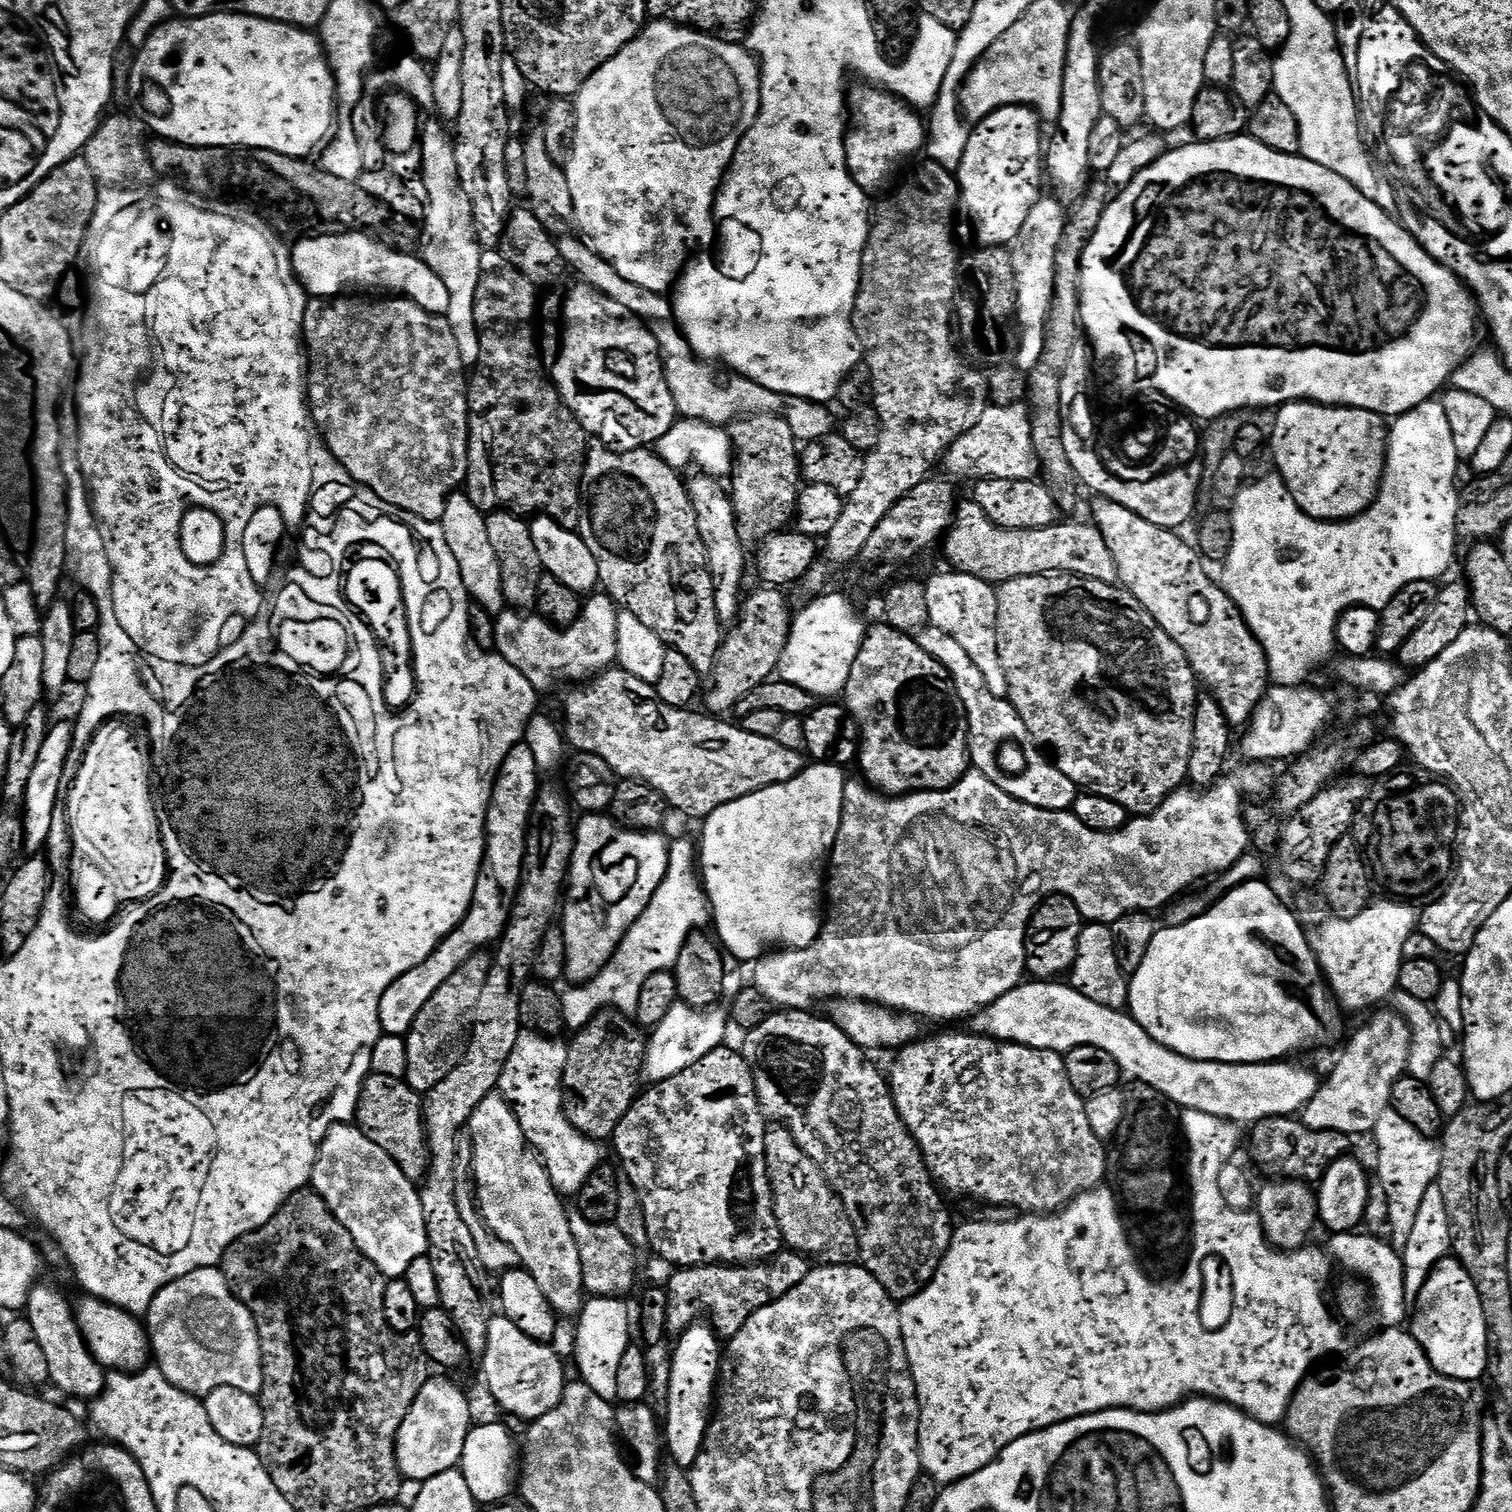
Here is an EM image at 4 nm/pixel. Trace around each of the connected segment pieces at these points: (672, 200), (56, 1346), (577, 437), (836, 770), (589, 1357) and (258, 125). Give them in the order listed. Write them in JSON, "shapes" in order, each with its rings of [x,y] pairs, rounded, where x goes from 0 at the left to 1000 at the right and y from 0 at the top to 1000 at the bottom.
{"shapes":[[[[442,12],[432,13],[388,54],[385,60],[381,62],[380,68],[382,75],[382,86],[380,89],[378,104],[376,105],[373,114],[377,120],[377,131],[380,131],[380,150],[389,163],[421,192],[427,194],[441,194],[448,187],[451,178],[456,174],[454,172],[462,164],[468,164],[471,161],[471,155],[475,150],[472,145],[474,128],[479,121],[479,116],[484,108],[493,86],[499,83],[503,75],[503,44],[501,38],[489,28],[483,29],[474,24],[468,24],[466,21],[461,21],[459,19],[448,16]]],[[[24,849],[19,857],[17,872],[22,877],[22,882],[30,895],[30,901],[33,903],[32,913],[38,915],[45,923],[54,923],[60,927],[69,920],[69,903],[65,901],[58,892],[53,876],[50,874],[50,865],[34,849]]],[[[320,165],[317,168],[317,189],[315,195],[315,217],[317,219],[317,240],[314,241],[315,249],[311,251],[311,272],[314,277],[312,278],[310,286],[310,316],[308,318],[308,327],[313,335],[321,340],[325,340],[331,336],[339,339],[341,341],[347,343],[354,342],[355,340],[363,341],[368,344],[374,351],[382,351],[384,349],[385,341],[385,321],[386,319],[386,304],[389,302],[390,289],[381,277],[380,274],[373,267],[367,254],[365,253],[363,247],[361,245],[361,238],[357,236],[357,225],[354,223],[354,188],[348,184],[339,174],[335,169],[329,165]]],[[[537,504],[529,510],[528,515],[522,515],[522,517],[517,517],[517,520],[507,520],[507,522],[501,522],[499,525],[493,525],[493,528],[488,528],[480,533],[475,533],[475,536],[472,536],[472,538],[470,538],[465,543],[466,554],[462,556],[462,573],[464,576],[464,584],[468,594],[470,608],[472,612],[474,610],[474,617],[473,616],[473,618],[475,620],[478,629],[483,634],[485,632],[487,635],[499,636],[506,631],[510,630],[512,626],[518,626],[519,628],[535,627],[542,619],[544,596],[546,593],[546,572],[548,571],[549,564],[554,554],[554,549],[557,544],[559,518],[559,509],[551,505]]],[[[390,858],[381,873],[382,878],[380,888],[380,898],[384,909],[383,912],[384,915],[390,917],[397,925],[401,925],[403,927],[407,926],[409,901],[418,888],[416,882],[418,871],[413,862],[414,861],[409,858]]],[[[142,8],[139,11],[112,13],[111,15],[102,20],[102,22],[99,22],[98,27],[91,32],[87,47],[87,60],[93,61],[93,66],[95,68],[95,79],[103,87],[103,89],[105,92],[114,93],[116,95],[125,95],[126,98],[173,98],[190,103],[204,104],[206,104],[206,100],[208,101],[220,89],[221,83],[224,79],[222,52],[220,51],[220,45],[217,42],[217,38],[214,36],[214,30],[211,23],[208,21],[197,19],[195,16],[174,13],[170,11],[161,11],[159,8]]]]}

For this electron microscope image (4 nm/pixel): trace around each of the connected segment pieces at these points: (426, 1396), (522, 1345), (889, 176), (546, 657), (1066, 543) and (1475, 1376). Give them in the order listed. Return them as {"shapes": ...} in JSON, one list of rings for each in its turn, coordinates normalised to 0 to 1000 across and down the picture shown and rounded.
{"shapes":[[[[284,909],[282,917],[279,917],[262,949],[262,968],[265,970],[265,977],[270,978],[271,976],[274,980],[284,979],[287,978],[287,975],[302,970],[304,964],[307,962],[307,954],[311,946],[310,926],[306,919],[294,910],[296,909]]],[[[332,869],[326,870],[324,874],[324,882],[321,893],[319,897],[320,913],[323,915],[323,921],[339,937],[345,937],[347,940],[358,938],[372,925],[374,917],[373,902],[366,890],[358,888],[345,882],[337,872]]],[[[569,57],[571,58],[566,58],[560,62],[560,63],[560,87],[558,89],[558,96],[560,97],[560,107],[561,108],[561,112],[562,112],[562,115],[565,118],[565,120],[569,124],[571,127],[575,128],[579,128],[579,127],[584,128],[587,121],[589,120],[590,118],[592,118],[593,116],[595,114],[595,110],[597,110],[598,108],[600,107],[601,105],[603,104],[603,103],[605,102],[606,100],[610,99],[612,95],[612,82],[610,79],[608,80],[609,75],[608,73],[604,73],[601,71],[600,69],[598,68],[597,66],[595,65],[595,63],[590,63],[589,61],[581,58],[579,57]]],[[[396,392],[389,396],[384,401],[383,409],[374,416],[368,415],[351,405],[334,403],[330,405],[327,409],[329,433],[345,445],[355,458],[360,458],[370,451],[382,452],[401,444],[408,437],[408,409],[410,405],[401,392]]],[[[644,332],[636,333],[632,337],[632,341],[629,349],[624,355],[624,368],[629,375],[633,378],[638,378],[644,382],[649,382],[649,385],[661,388],[668,385],[671,382],[679,381],[694,381],[703,380],[704,381],[714,381],[717,384],[726,384],[732,386],[738,386],[741,380],[737,374],[737,366],[734,366],[734,361],[731,361],[731,356],[722,345],[718,347],[703,347],[699,345],[691,349],[682,349],[681,351],[671,351],[670,349],[660,349],[649,337]]],[[[962,832],[952,833],[948,837],[947,841],[943,845],[938,856],[935,867],[933,870],[933,880],[940,890],[943,898],[946,898],[946,903],[951,906],[951,909],[956,909],[956,911],[977,914],[981,913],[984,906],[984,880],[983,880],[983,869],[980,866],[980,858],[978,858],[978,851],[975,851],[975,845],[967,837],[967,835]]]]}

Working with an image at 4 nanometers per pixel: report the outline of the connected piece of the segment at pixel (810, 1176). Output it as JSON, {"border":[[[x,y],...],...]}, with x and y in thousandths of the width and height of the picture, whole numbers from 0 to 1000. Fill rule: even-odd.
{"border":[[[508,746],[507,769],[508,778],[511,780],[512,803],[515,806],[515,813],[519,823],[523,827],[531,828],[532,831],[545,837],[564,835],[569,830],[565,811],[552,787],[548,784],[539,769],[525,755],[521,746]]]}

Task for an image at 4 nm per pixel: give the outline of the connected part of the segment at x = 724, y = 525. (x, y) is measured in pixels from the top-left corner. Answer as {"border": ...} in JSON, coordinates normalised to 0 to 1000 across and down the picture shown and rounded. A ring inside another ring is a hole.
{"border":[[[465,313],[454,315],[454,322],[455,329],[459,335],[459,343],[462,345],[462,353],[464,353],[464,361],[467,361],[467,369],[468,370],[468,376],[472,385],[472,401],[475,403],[475,409],[477,413],[483,414],[487,412],[489,407],[489,400],[491,394],[489,391],[492,389],[492,365],[493,360],[489,357],[488,348],[487,347],[487,335],[484,334],[483,327],[480,325],[476,317],[469,316]]]}

